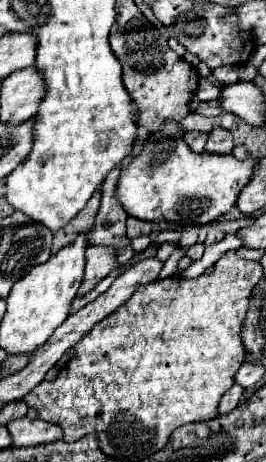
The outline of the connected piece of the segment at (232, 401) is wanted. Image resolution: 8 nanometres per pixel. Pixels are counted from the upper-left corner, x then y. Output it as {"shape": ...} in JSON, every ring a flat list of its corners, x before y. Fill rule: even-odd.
{"shape":[[235,383,235,385,225,393,225,397,221,399,221,403,219,403,219,413,229,413,229,411,233,411,233,409,239,405,239,401,241,401,243,391,245,391,245,389]]}

